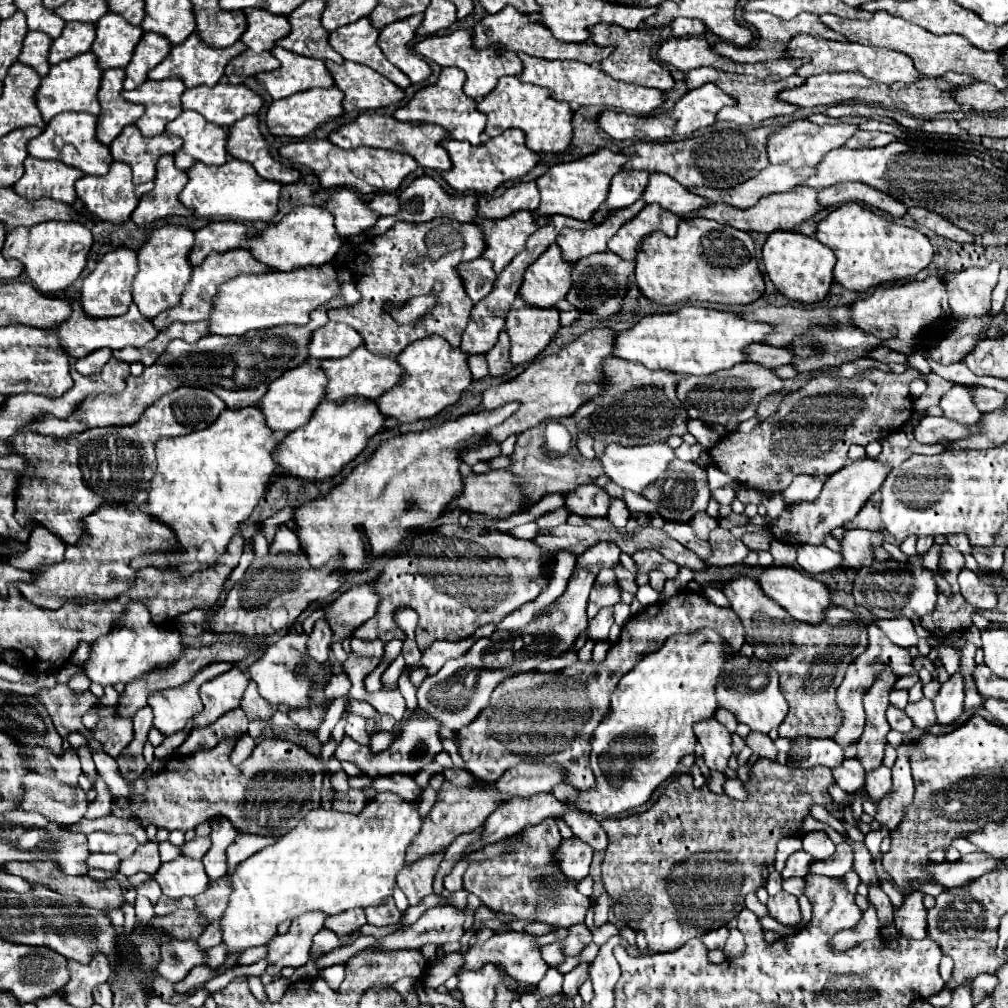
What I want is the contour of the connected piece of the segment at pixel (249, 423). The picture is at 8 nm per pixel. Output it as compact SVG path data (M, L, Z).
M258 405L244 407L244 409L226 409L222 415L206 429L174 437L174 439L160 439L156 443L156 461L158 473L150 481L150 495L148 495L148 513L156 515L164 523L174 527L178 541L186 547L186 555L182 559L174 559L174 555L152 555L152 557L138 557L130 563L134 569L148 567L178 567L182 575L190 575L192 571L200 571L212 567L216 559L226 551L230 539L240 533L240 525L252 515L254 507L268 491L268 483L276 473L274 451L280 445L280 439L274 437L274 431L266 425L264 413Z

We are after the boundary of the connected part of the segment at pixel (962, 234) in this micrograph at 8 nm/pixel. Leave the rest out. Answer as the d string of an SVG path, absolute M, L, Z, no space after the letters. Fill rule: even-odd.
M914 207L908 211L914 221L918 225L924 225L928 229L932 229L934 233L946 237L946 239L952 239L952 241L958 241L958 243L964 243L964 241L972 241L972 235L964 229L958 229L956 225L952 225L948 219L944 219L942 215L934 213L934 211L926 211L926 209L920 209L920 207Z

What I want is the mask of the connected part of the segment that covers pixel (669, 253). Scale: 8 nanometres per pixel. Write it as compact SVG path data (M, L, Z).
M704 217L684 219L676 237L666 237L660 231L646 235L638 247L634 275L640 293L658 305L746 305L764 293L752 237L746 231Z

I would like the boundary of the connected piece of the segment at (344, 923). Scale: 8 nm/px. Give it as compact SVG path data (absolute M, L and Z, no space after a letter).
M352 909L352 911L344 911L344 913L338 913L338 915L330 915L326 919L326 929L332 929L336 935L340 933L350 933L358 927L366 925L366 913L364 909Z

